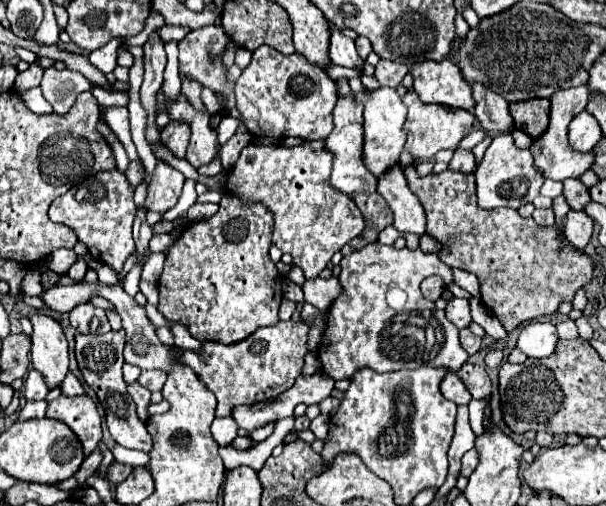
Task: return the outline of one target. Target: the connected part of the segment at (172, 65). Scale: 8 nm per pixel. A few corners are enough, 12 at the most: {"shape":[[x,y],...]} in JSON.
{"shape":[[177,41],[165,43],[167,67],[163,89],[169,97],[181,91]]}

